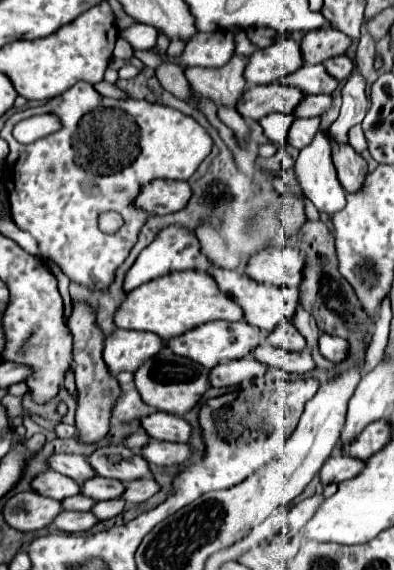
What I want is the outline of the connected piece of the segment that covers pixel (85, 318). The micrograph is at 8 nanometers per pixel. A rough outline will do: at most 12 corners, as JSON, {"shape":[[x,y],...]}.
{"shape":[[87,305],[69,329],[79,443],[97,443],[121,387],[101,357],[103,333]]}

